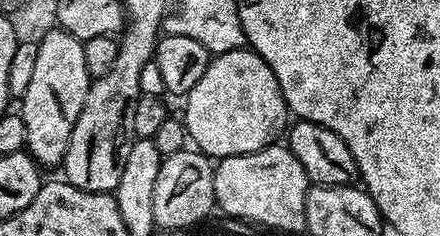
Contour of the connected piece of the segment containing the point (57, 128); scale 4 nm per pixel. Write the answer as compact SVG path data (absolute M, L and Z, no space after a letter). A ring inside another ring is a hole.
M51 30L39 39L36 49L38 59L34 75L30 78L30 86L26 86L26 94L19 101L18 111L26 124L24 146L27 153L37 165L47 169L64 163L70 134L74 134L74 122L78 122L78 114L82 114L86 102L90 77L86 70L84 45L69 32Z

